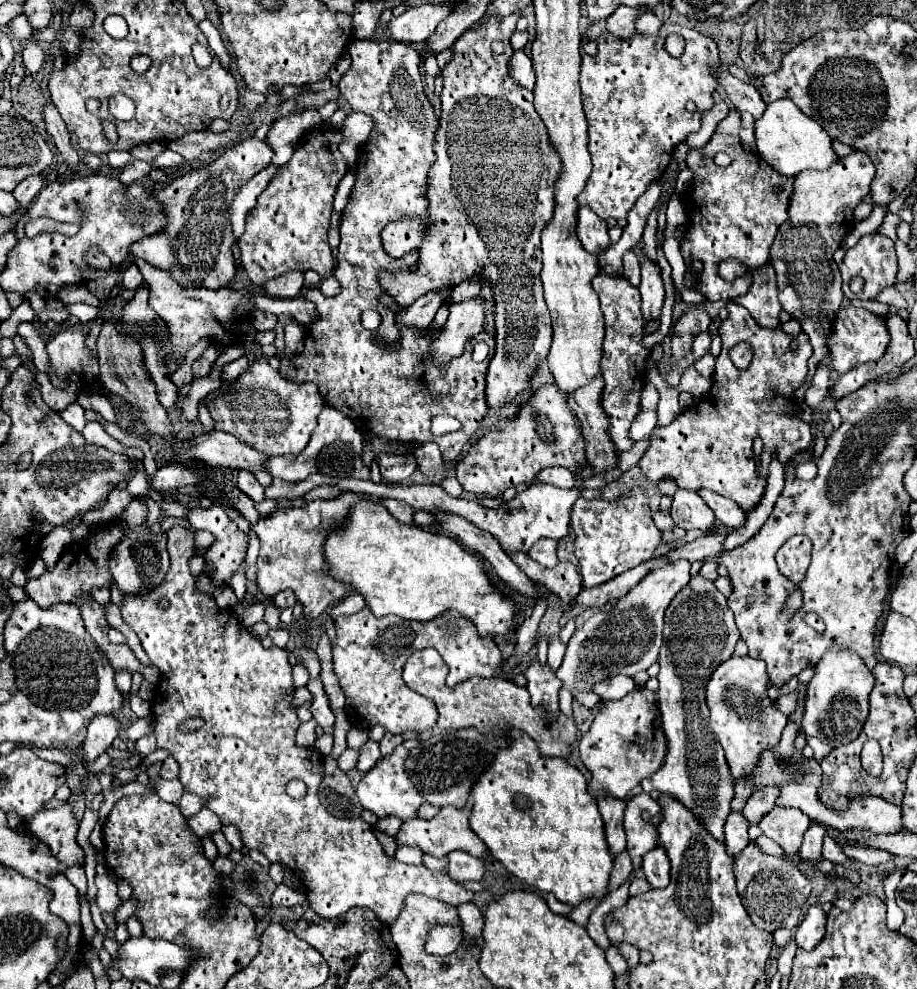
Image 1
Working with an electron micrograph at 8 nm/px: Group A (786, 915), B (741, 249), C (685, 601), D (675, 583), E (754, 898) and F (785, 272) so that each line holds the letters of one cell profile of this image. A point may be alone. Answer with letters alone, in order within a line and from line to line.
A E
B
C
D
F

